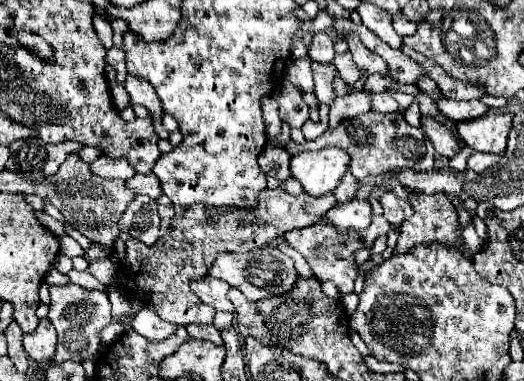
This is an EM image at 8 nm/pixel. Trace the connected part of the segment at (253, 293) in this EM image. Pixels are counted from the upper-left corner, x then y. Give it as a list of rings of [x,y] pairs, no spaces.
[[[270,246],[252,250],[252,252],[244,252],[244,254],[220,254],[220,258],[216,258],[216,262],[210,266],[208,272],[214,278],[222,278],[230,286],[238,288],[248,300],[264,300],[264,298],[286,294],[294,290],[296,280],[298,280],[296,276],[298,272],[294,268],[292,258],[284,256],[278,248],[270,248]]]

